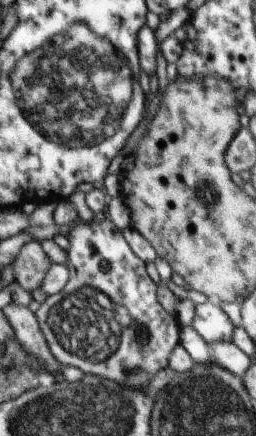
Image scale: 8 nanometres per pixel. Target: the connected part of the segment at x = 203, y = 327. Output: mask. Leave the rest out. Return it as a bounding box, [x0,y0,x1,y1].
[190,302,234,346]

